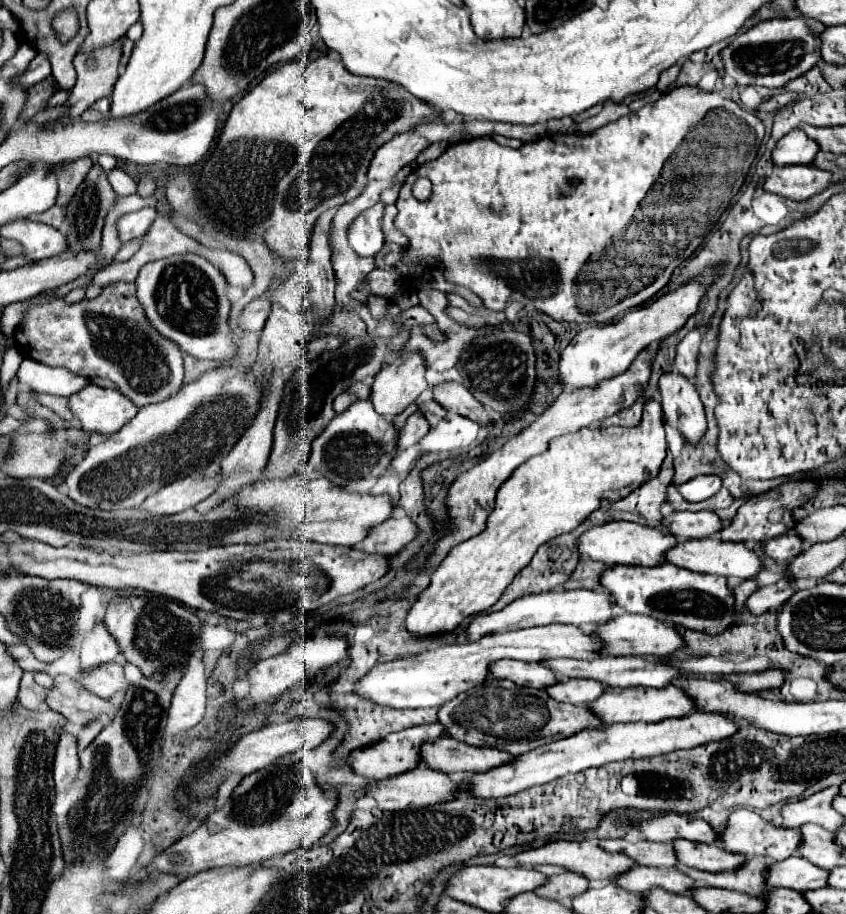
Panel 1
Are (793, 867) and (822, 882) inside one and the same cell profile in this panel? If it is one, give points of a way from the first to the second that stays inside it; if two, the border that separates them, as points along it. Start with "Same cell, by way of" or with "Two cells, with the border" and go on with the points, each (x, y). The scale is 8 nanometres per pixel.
Same cell, by way of (823, 877)

